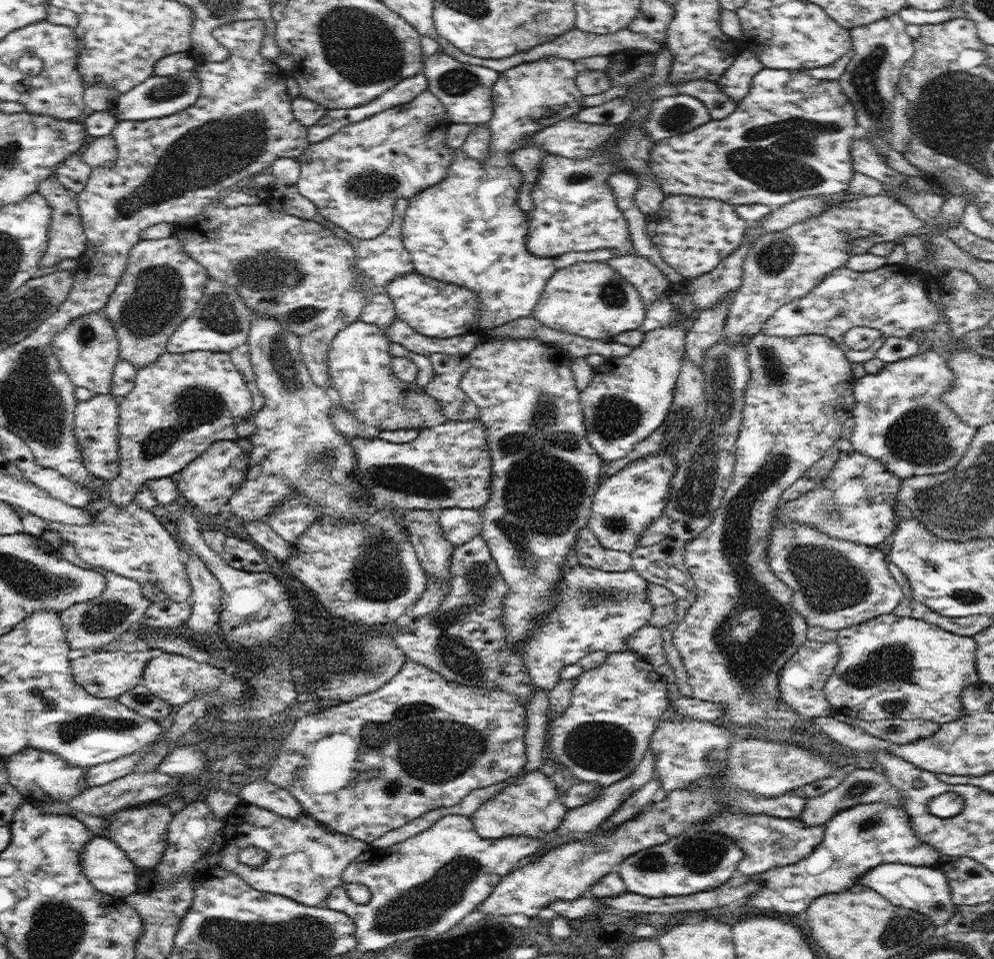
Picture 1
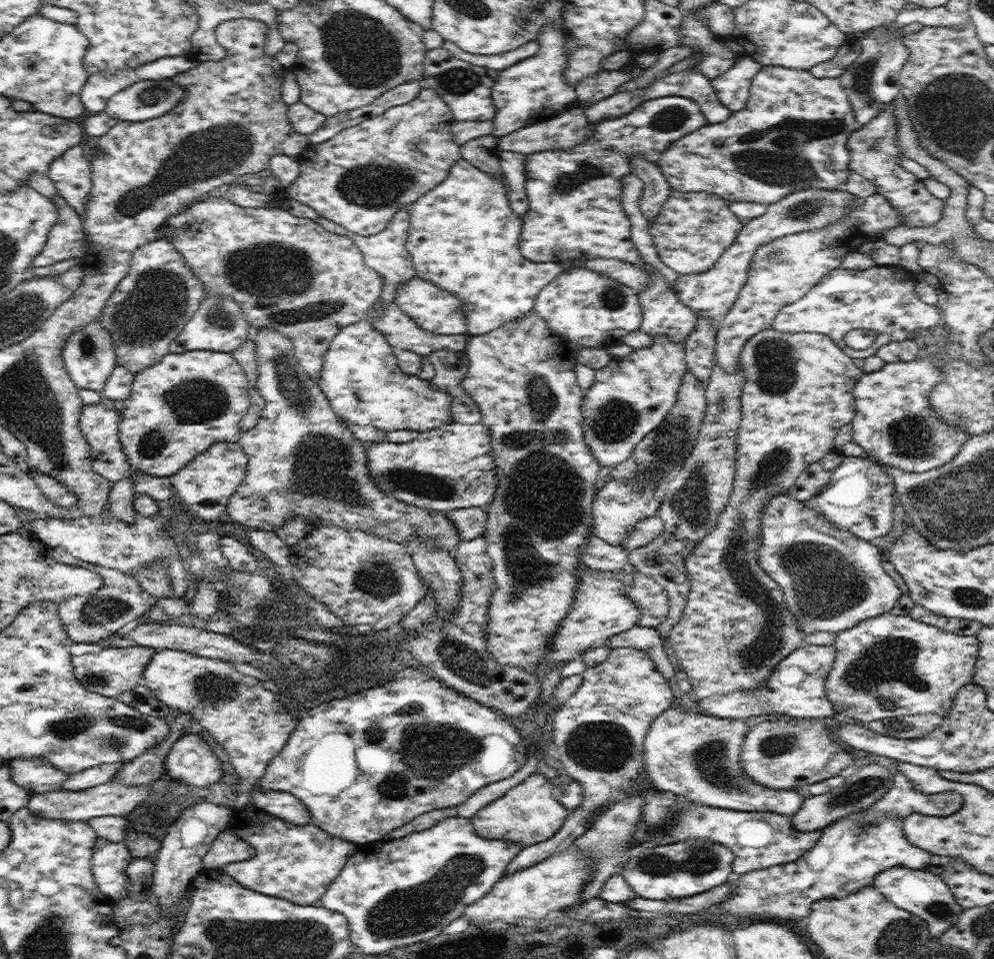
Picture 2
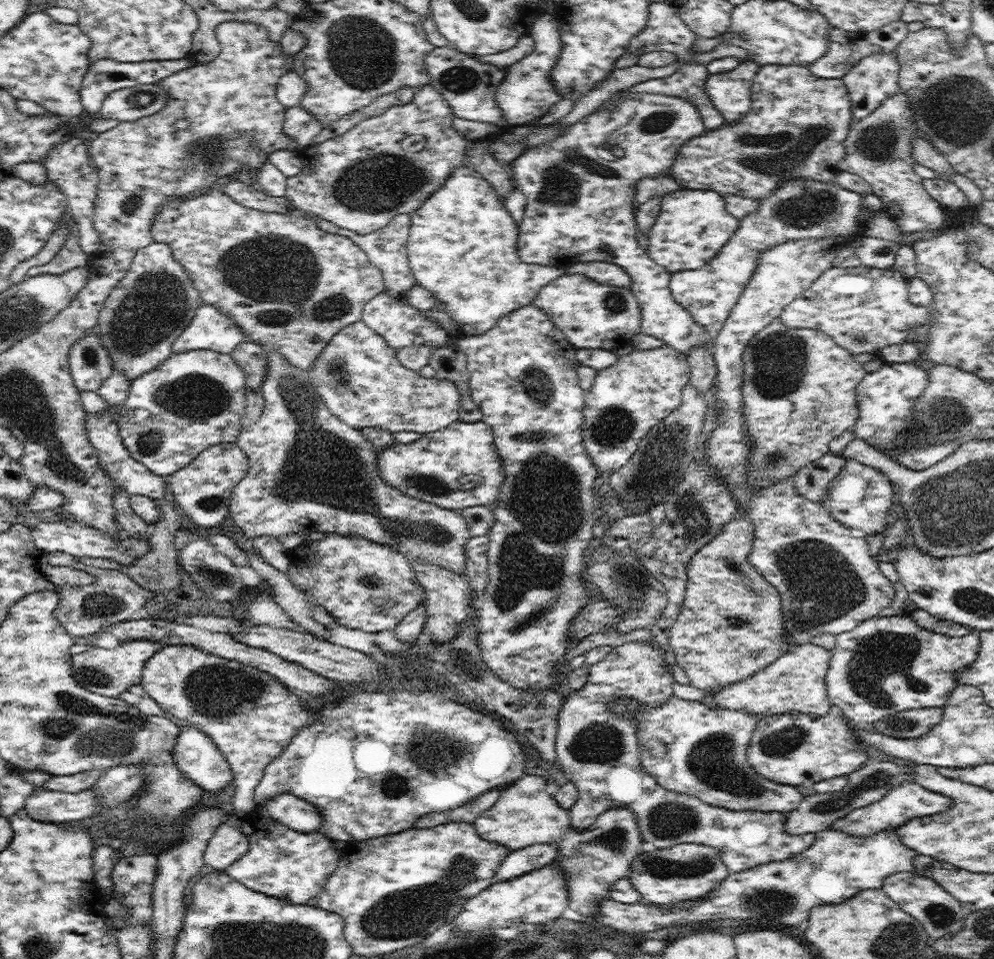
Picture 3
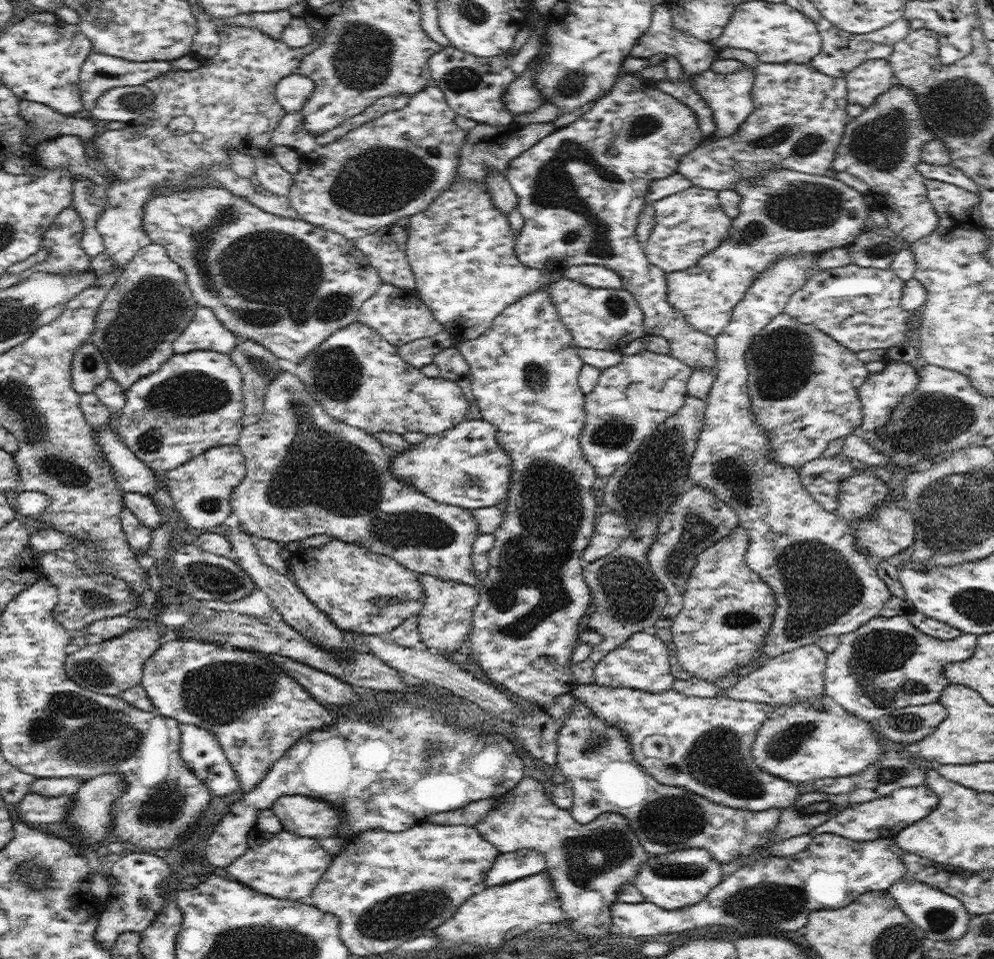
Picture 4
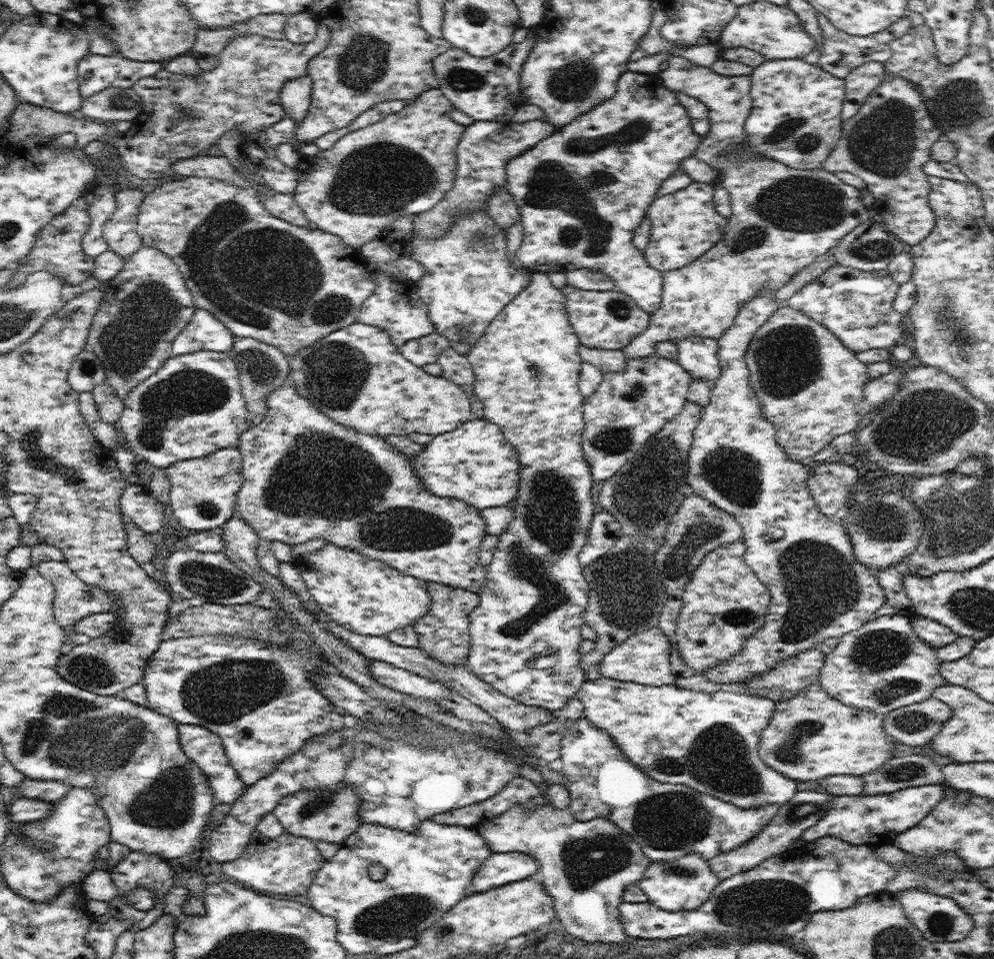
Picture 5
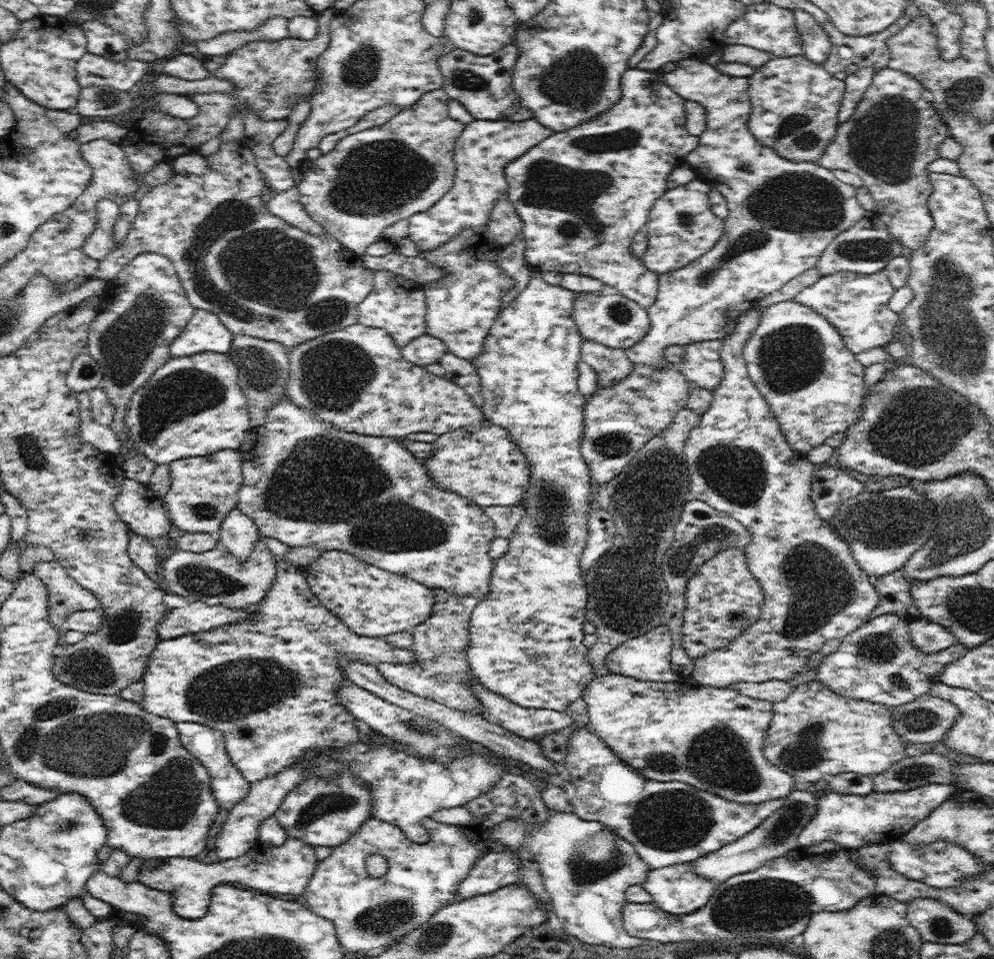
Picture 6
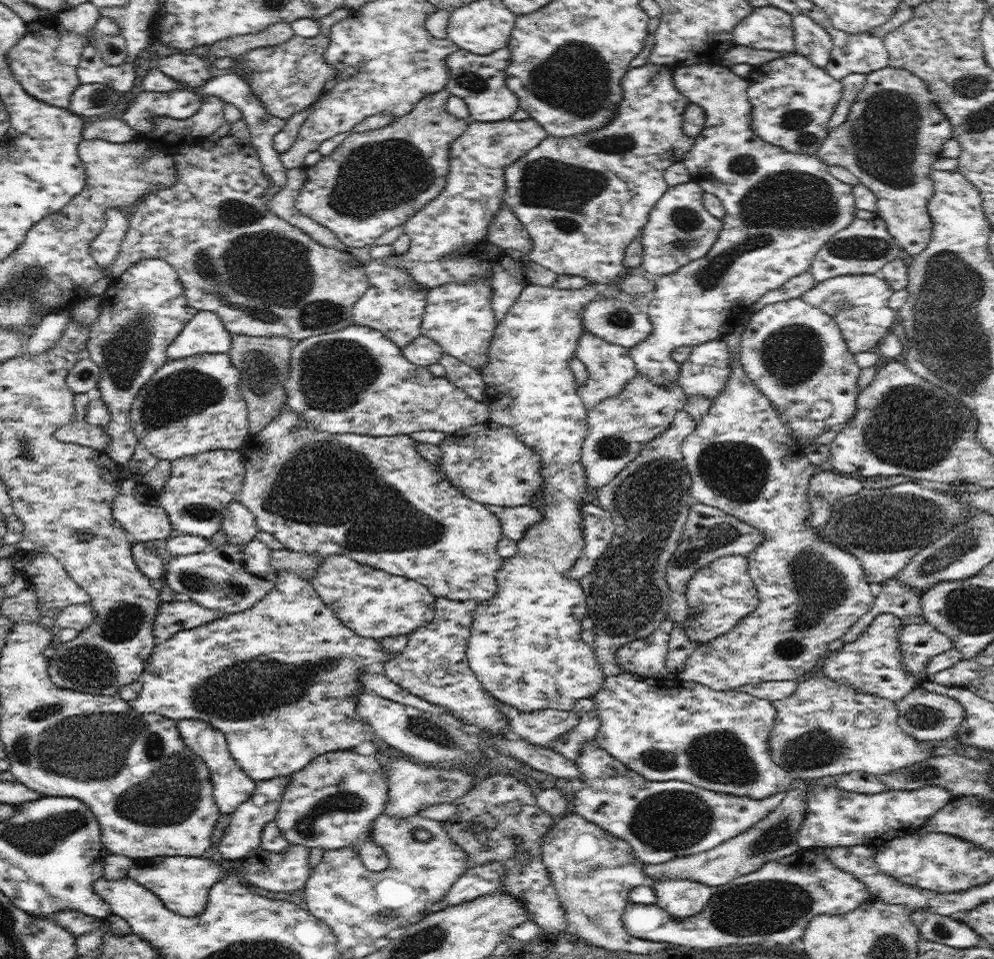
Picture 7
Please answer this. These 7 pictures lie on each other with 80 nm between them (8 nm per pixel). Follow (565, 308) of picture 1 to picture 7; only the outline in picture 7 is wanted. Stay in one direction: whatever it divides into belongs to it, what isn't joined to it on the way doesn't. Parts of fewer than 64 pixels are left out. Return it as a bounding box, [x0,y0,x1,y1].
[582,293,653,348]

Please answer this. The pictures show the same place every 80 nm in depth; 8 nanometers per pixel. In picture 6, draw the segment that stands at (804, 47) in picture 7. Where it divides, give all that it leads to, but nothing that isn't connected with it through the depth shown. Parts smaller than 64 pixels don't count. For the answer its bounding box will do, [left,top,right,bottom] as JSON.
[795,8,831,64]

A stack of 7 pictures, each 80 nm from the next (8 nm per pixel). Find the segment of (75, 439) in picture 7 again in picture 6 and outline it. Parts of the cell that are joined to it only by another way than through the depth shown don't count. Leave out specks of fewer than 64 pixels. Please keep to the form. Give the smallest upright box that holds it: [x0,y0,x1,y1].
[77,391,121,455]

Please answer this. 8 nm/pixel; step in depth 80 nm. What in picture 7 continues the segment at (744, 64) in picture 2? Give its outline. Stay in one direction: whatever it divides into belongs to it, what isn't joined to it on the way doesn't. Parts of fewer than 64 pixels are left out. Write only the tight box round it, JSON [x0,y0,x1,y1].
[629,64,857,388]

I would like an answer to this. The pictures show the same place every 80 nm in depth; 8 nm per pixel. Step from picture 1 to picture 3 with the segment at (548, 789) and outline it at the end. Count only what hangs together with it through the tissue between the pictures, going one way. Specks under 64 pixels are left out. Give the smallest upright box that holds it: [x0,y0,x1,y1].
[473,775,641,916]

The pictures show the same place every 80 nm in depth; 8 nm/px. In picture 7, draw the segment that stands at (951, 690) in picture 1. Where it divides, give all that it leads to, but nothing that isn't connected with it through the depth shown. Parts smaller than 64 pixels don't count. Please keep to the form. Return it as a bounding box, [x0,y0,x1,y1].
[821,614,963,703]

